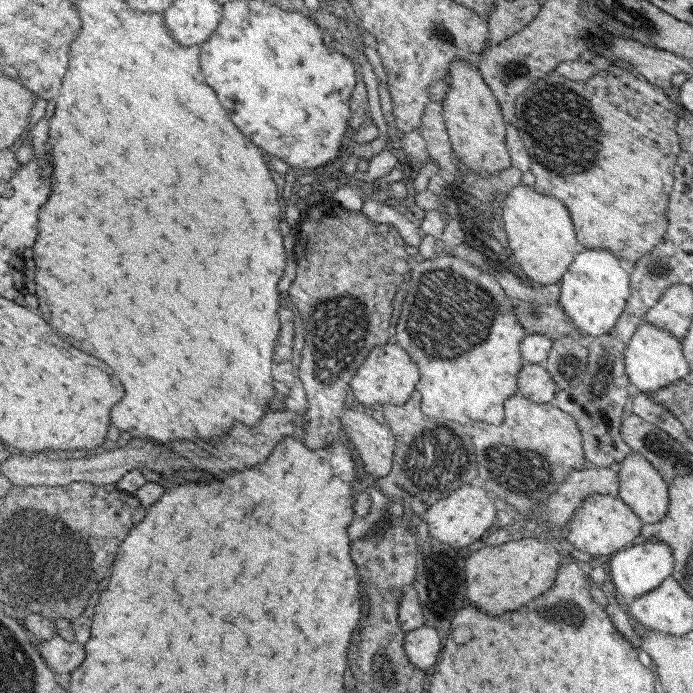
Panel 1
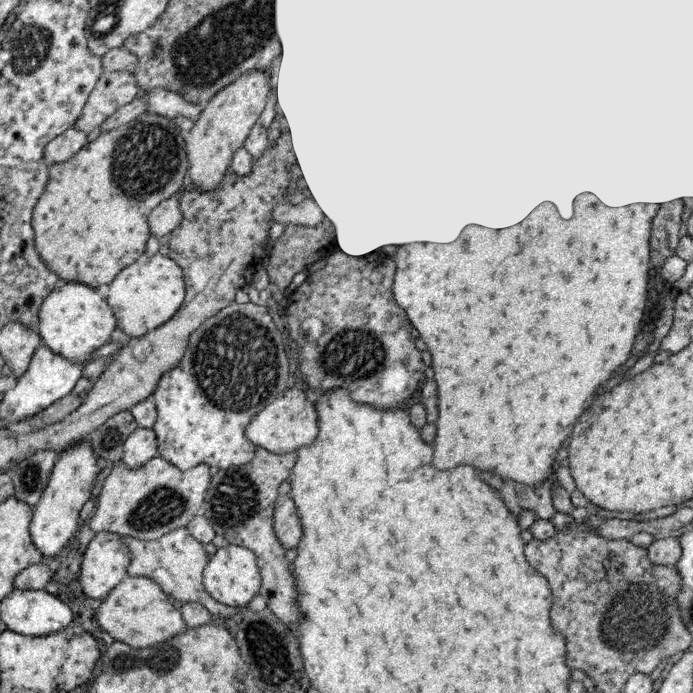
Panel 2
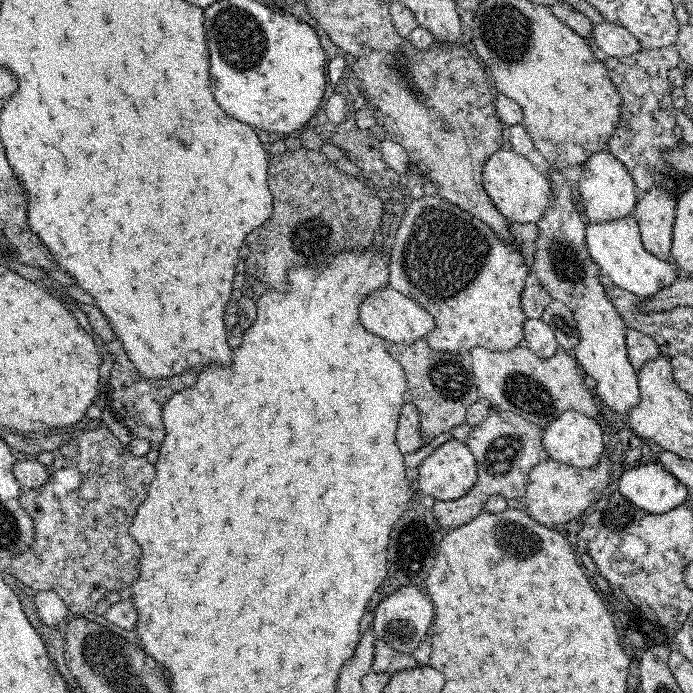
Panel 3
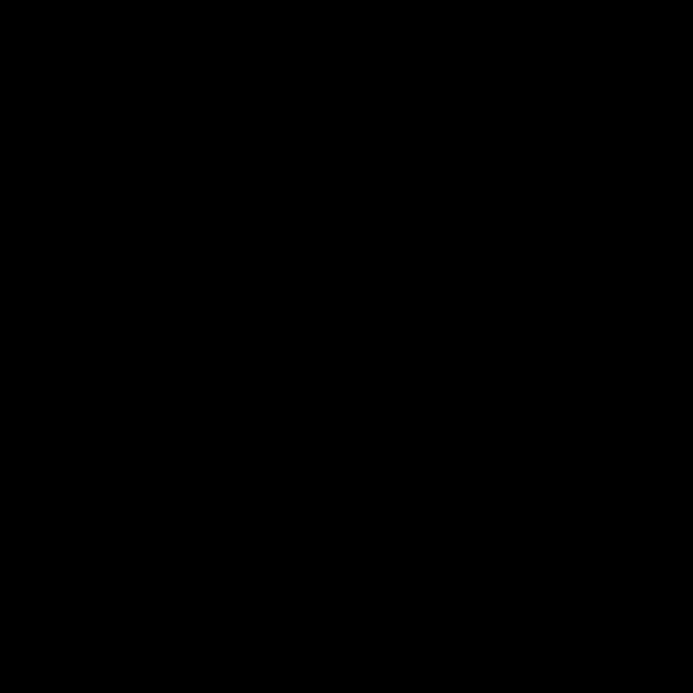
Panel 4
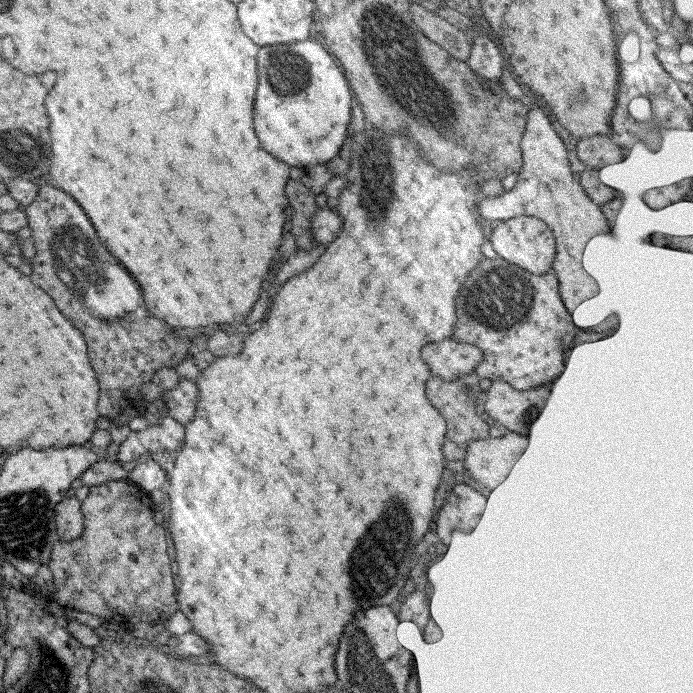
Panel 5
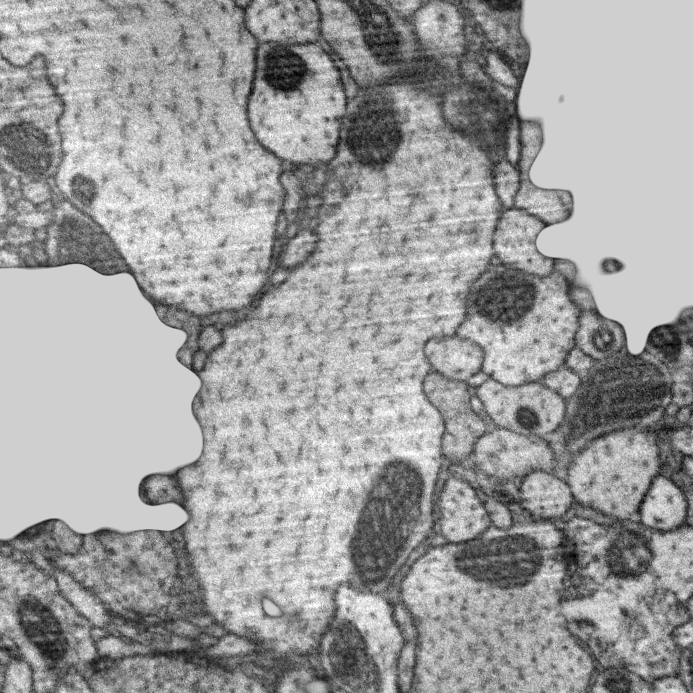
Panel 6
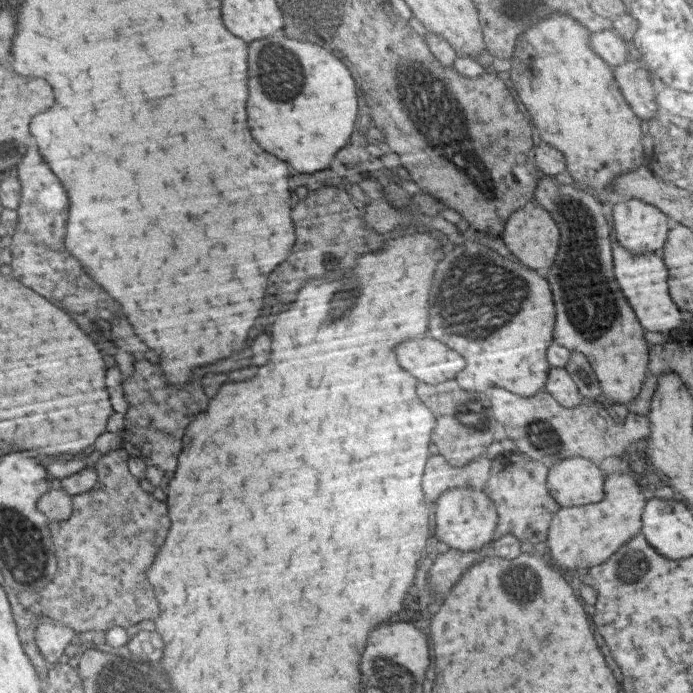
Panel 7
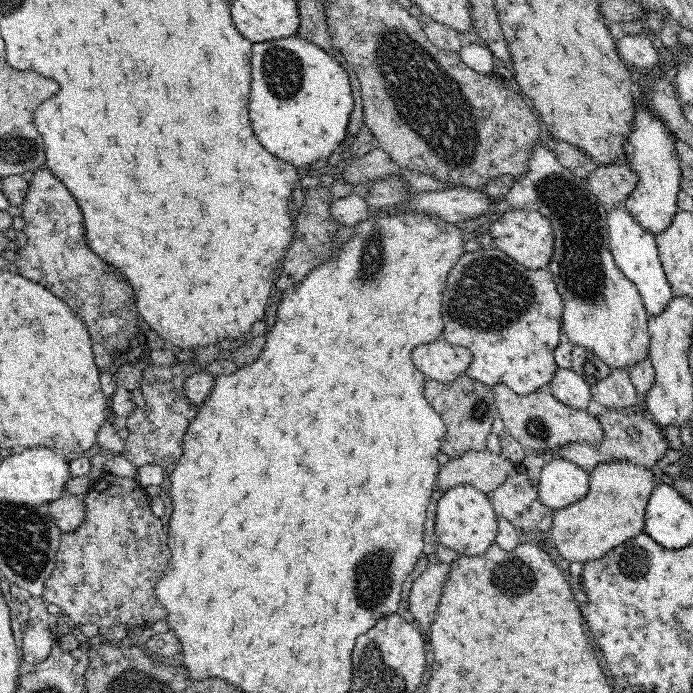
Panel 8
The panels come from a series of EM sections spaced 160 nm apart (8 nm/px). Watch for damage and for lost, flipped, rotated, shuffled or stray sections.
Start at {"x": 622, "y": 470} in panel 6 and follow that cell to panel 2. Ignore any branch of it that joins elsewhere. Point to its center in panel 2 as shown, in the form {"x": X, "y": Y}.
{"x": 136, "y": 613}

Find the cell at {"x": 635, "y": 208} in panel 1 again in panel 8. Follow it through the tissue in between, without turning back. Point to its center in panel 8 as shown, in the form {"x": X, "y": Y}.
{"x": 565, "y": 59}

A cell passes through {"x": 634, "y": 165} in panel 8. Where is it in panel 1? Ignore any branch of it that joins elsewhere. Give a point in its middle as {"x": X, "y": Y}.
{"x": 594, "y": 290}

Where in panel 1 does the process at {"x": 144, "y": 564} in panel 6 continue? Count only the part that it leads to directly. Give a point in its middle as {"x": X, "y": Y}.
{"x": 55, "y": 544}

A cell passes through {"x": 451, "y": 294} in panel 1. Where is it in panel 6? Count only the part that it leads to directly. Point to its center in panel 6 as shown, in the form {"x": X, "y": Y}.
{"x": 526, "y": 325}

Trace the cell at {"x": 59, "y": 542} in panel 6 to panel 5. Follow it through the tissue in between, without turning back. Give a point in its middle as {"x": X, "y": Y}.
{"x": 70, "y": 523}

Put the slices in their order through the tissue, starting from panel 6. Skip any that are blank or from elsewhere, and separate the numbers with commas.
6, 5, 8, 7, 3, 2, 1

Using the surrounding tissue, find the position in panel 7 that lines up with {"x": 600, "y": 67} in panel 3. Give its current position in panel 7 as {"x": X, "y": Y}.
{"x": 631, "y": 119}

